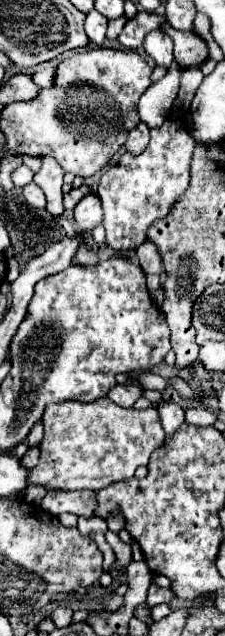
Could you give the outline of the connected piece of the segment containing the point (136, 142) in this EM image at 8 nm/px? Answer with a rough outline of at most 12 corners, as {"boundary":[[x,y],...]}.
{"boundary":[[139,123],[125,141],[131,155],[145,151],[149,143],[149,127]]}

